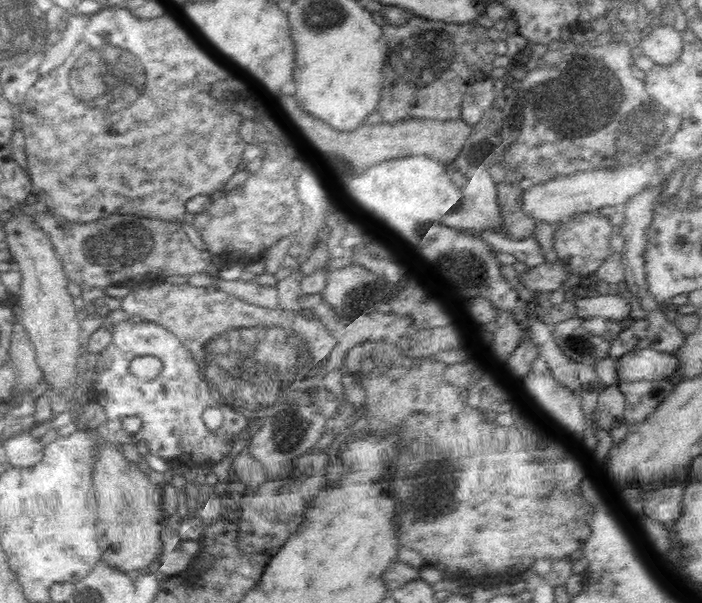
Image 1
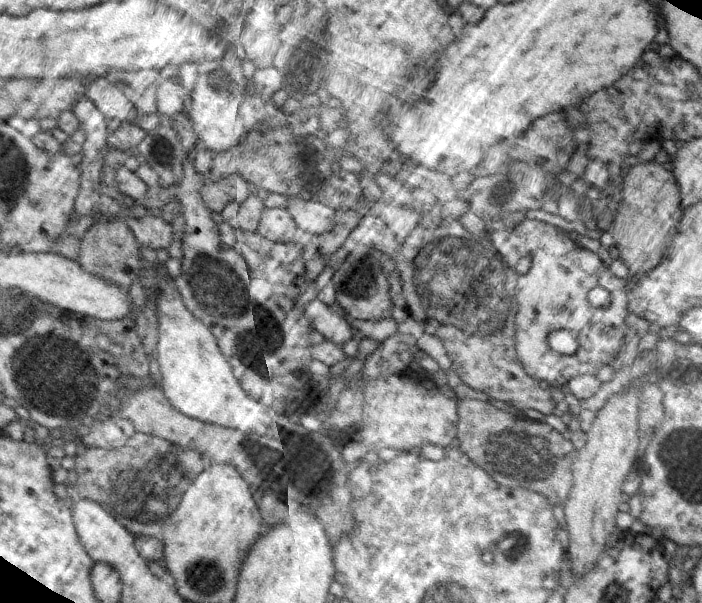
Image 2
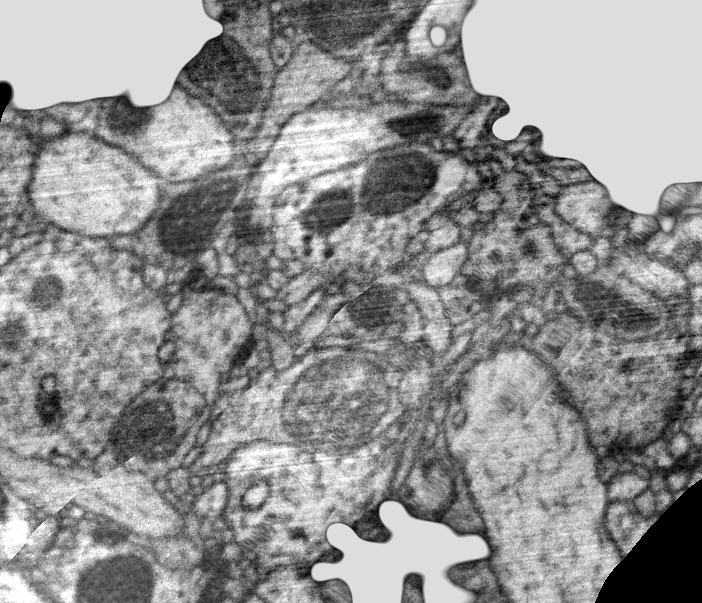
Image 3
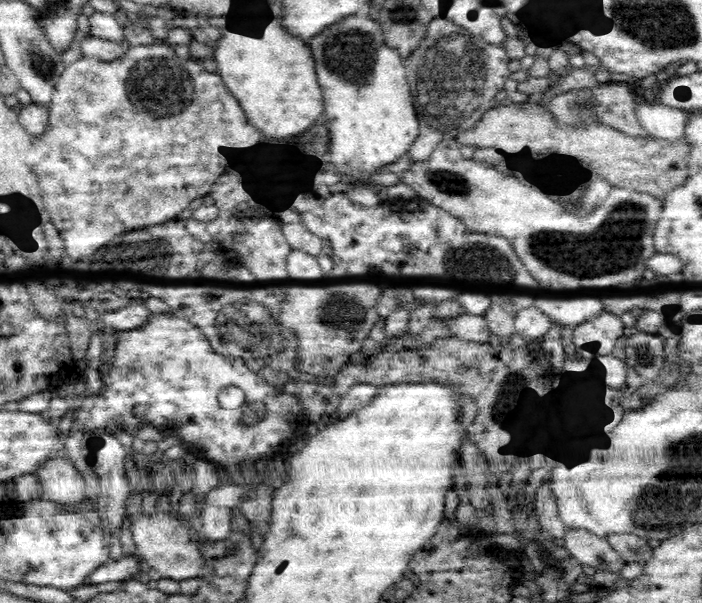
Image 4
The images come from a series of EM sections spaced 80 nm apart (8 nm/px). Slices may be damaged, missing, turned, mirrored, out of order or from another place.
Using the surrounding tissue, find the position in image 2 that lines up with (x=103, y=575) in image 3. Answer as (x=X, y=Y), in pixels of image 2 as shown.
(x=681, y=478)

